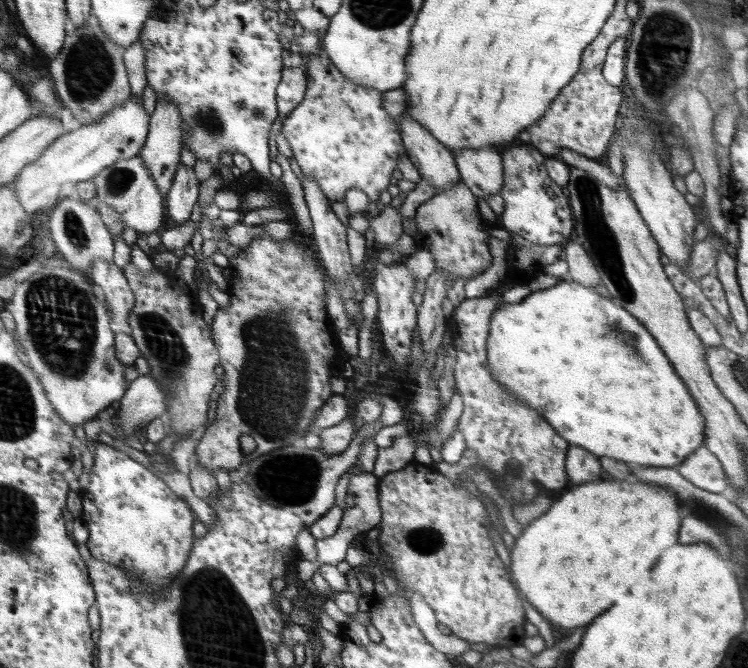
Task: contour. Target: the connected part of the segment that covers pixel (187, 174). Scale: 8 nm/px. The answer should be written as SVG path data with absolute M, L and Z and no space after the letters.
M180 164L173 179L173 186L165 196L166 212L170 220L176 222L177 227L182 227L191 221L190 216L197 202L199 188L200 182L196 179L194 168Z

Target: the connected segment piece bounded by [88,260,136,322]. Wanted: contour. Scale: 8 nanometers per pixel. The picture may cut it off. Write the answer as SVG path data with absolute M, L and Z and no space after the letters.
M95 260L88 276L94 279L102 294L106 296L106 303L110 304L114 316L126 322L130 311L136 305L136 296L124 274L114 264L108 264L105 260Z

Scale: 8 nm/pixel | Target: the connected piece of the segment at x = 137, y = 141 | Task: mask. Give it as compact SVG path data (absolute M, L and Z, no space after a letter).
M131 97L92 124L81 125L77 130L58 137L50 148L46 148L38 160L25 167L14 184L17 198L26 214L33 216L42 208L54 206L62 184L78 184L80 180L91 180L102 170L136 157L142 150L149 134L150 116L143 109L142 98Z

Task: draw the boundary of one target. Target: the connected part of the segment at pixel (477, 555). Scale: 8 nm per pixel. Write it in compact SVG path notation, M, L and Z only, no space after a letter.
M412 459L402 470L396 472L389 472L386 476L379 479L378 483L378 498L379 507L381 508L381 521L379 522L381 534L378 537L378 543L381 549L386 552L386 556L392 560L392 570L397 573L396 579L398 584L403 585L409 594L412 594L412 590L417 590L423 598L424 602L432 608L434 611L436 620L438 623L446 625L453 634L458 638L468 641L468 643L484 643L497 647L497 649L511 649L512 646L521 646L526 641L526 632L524 632L524 606L522 606L522 600L518 598L510 578L508 578L508 572L506 572L506 566L504 562L498 556L496 549L494 548L491 538L488 538L488 518L486 518L486 510L482 506L480 500L474 498L474 494L468 494L464 488L456 488L454 484L450 484L442 474L434 472L434 467L428 468L428 465L421 464Z

